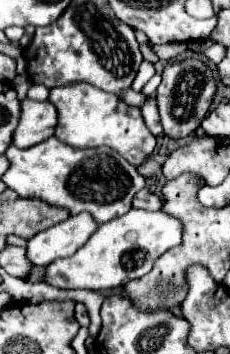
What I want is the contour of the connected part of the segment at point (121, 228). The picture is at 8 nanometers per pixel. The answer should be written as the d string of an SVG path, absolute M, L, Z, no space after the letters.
M132 208L130 212L126 212L124 216L118 216L106 224L102 224L94 236L90 236L90 240L78 248L72 256L68 258L60 258L54 260L48 270L46 270L46 282L56 286L56 288L86 288L86 290L112 290L112 288L120 288L130 280L142 278L144 274L148 274L152 270L152 264L170 248L178 246L182 242L182 222L162 210L150 212L150 210L140 210L140 208Z

